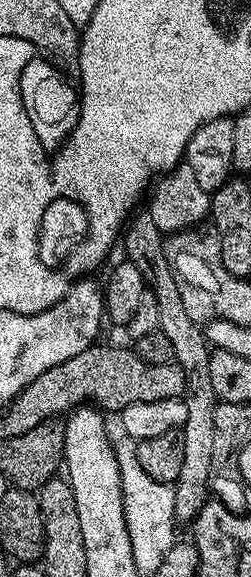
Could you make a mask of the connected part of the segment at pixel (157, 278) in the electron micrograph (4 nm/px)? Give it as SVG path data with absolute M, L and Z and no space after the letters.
M136 214L127 221L126 227L122 232L122 244L124 240L123 255L134 266L138 266L138 270L142 270L145 285L154 294L154 298L158 302L158 322L160 327L158 331L166 334L166 338L170 338L170 343L174 346L174 354L176 355L175 363L179 364L186 378L186 395L183 397L186 402L186 422L182 429L184 445L186 446L186 458L182 462L182 474L178 474L174 485L176 493L174 494L174 514L177 521L188 522L195 521L196 516L202 510L202 506L208 503L210 493L208 493L208 483L213 483L212 475L212 459L214 458L214 410L218 403L214 394L214 385L210 382L210 345L208 339L204 337L204 329L194 318L190 318L190 314L186 314L186 306L182 303L182 294L178 294L178 282L172 273L172 264L168 260L167 254L164 252L166 243L165 237L158 230L158 226L154 226L154 222L146 214Z

